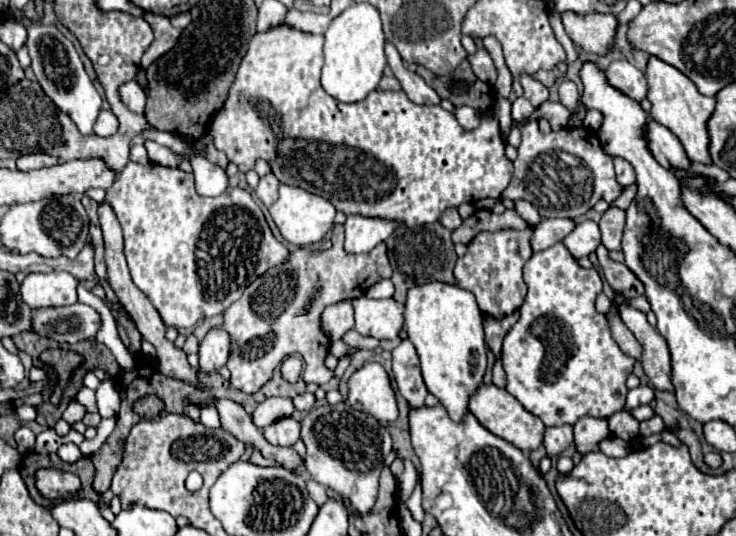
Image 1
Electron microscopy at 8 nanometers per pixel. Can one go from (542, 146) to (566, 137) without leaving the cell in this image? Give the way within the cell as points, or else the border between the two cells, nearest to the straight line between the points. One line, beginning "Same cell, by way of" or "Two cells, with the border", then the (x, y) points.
Same cell, by way of (554, 145)

